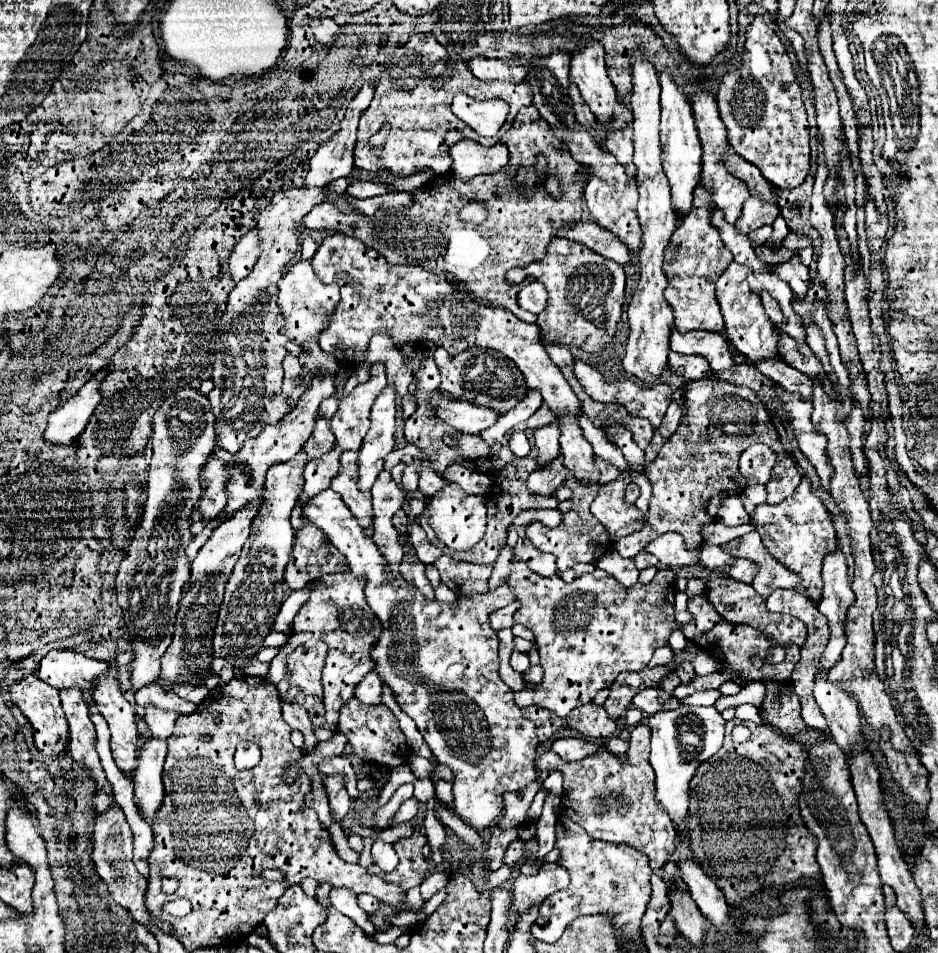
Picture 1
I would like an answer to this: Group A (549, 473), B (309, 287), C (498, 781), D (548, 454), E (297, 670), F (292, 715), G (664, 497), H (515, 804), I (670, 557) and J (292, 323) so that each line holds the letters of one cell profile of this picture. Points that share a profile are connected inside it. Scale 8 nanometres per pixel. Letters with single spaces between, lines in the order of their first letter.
A
B J
C
D
E
F
G
H
I

